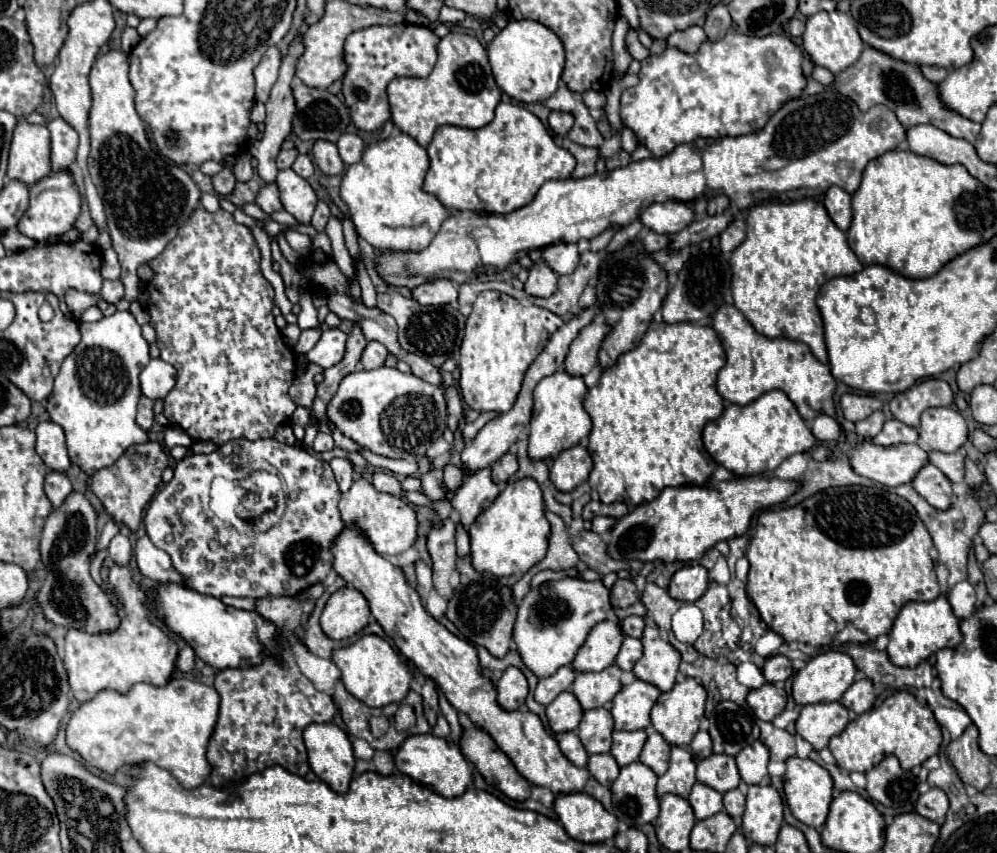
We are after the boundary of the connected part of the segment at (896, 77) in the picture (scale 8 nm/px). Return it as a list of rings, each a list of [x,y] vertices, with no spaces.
[[[869,45],[865,47],[863,55],[859,57],[859,61],[855,65],[851,65],[845,71],[837,73],[835,85],[823,87],[821,83],[809,79],[805,89],[803,89],[803,95],[815,95],[815,93],[821,93],[823,89],[831,89],[831,91],[837,91],[837,93],[843,93],[843,95],[851,97],[859,105],[861,111],[867,111],[869,107],[883,103],[883,105],[887,105],[889,109],[893,109],[897,113],[899,121],[905,127],[929,123],[929,125],[935,125],[937,129],[949,133],[951,137],[965,139],[969,143],[975,143],[975,139],[977,139],[977,135],[981,131],[981,123],[969,121],[969,119],[961,117],[959,113],[947,109],[943,105],[943,101],[937,97],[935,85],[929,83],[915,65],[895,61],[893,57],[887,57],[885,53],[879,53],[877,49],[871,49]]]

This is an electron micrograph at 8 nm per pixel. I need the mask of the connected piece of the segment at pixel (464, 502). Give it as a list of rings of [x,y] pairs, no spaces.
[[[489,469],[465,477],[465,483],[451,501],[453,509],[459,513],[459,523],[465,531],[469,531],[469,525],[497,499],[497,495],[499,487],[491,481]]]

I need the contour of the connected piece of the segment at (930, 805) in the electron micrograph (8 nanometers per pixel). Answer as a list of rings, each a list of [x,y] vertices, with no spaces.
[[[933,787],[933,789],[929,789],[927,793],[923,793],[917,799],[917,807],[915,809],[917,809],[917,813],[921,817],[927,817],[927,819],[931,819],[935,823],[943,823],[941,819],[945,817],[945,813],[949,809],[949,799],[941,789]]]

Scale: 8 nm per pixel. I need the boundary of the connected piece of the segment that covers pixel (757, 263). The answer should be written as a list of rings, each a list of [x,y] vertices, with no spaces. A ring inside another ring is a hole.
[[[815,199],[751,207],[747,227],[747,239],[731,255],[735,307],[761,335],[807,343],[811,353],[827,363],[823,321],[815,305],[817,291],[833,277],[853,275],[863,269],[847,245],[845,233],[829,219],[823,203]]]

